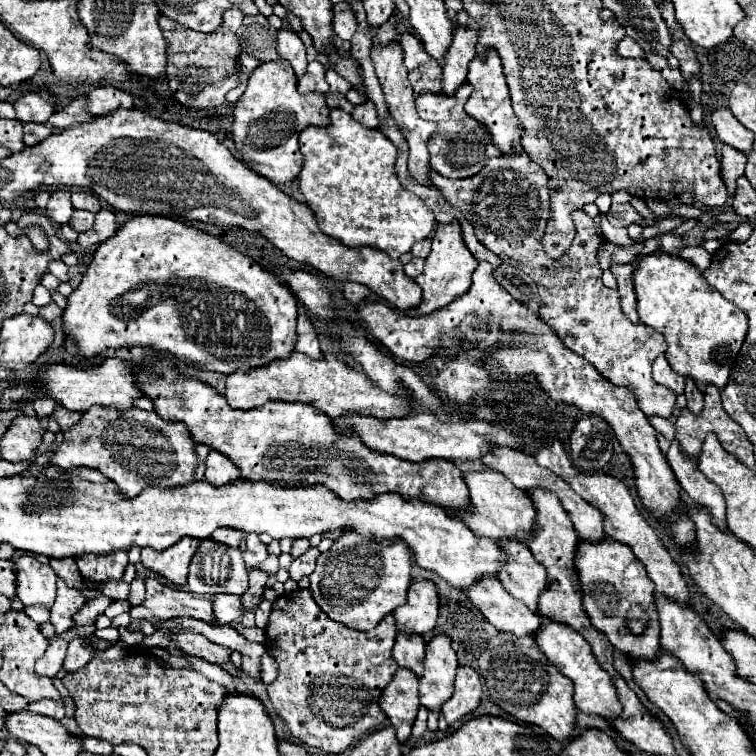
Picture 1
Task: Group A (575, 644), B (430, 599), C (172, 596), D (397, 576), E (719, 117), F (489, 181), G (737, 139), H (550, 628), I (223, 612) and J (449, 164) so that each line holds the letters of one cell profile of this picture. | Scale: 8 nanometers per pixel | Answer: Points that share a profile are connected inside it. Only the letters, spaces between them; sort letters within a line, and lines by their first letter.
A H
B
C
D
E G
F
I
J

